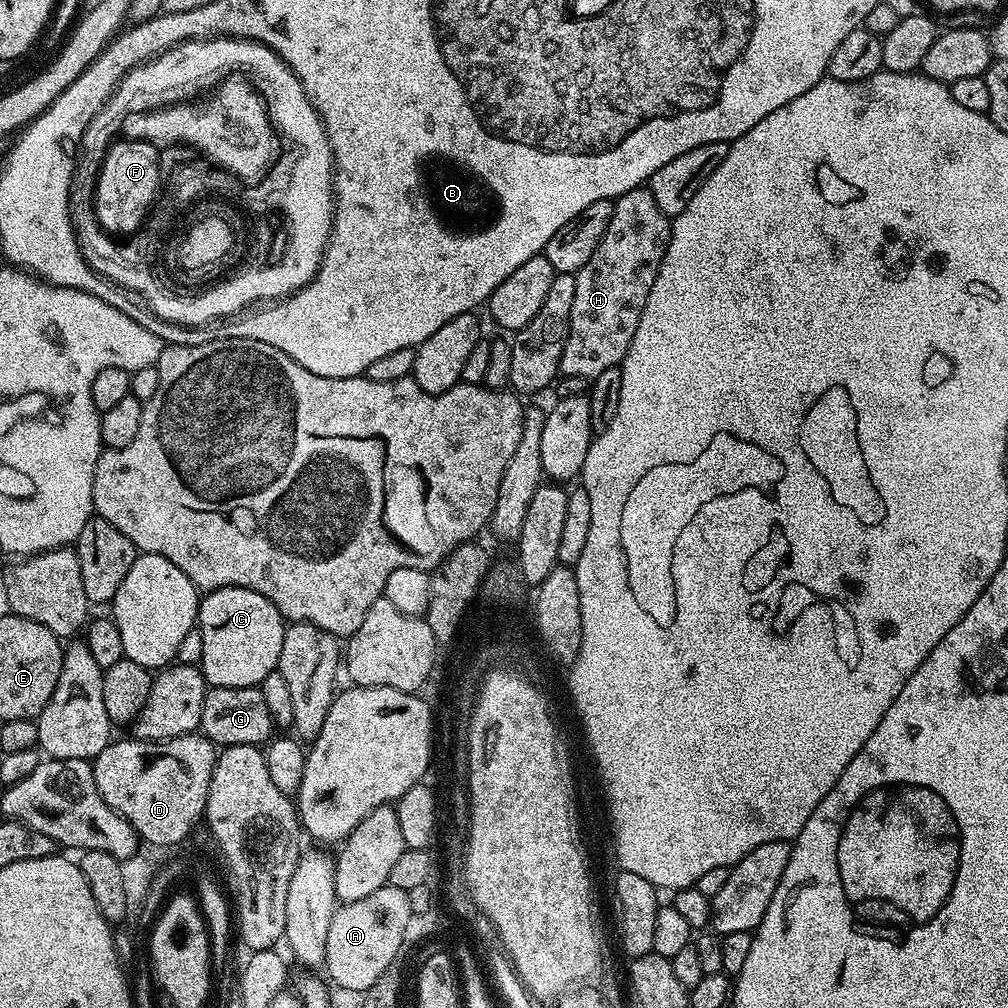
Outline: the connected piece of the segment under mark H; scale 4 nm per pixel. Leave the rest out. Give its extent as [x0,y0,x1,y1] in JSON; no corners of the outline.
[560,186,672,378]

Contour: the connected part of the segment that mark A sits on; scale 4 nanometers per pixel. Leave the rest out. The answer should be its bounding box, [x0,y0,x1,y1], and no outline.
[323,883,414,994]

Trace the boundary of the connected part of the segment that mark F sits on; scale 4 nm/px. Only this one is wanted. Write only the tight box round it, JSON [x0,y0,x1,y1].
[96,138,162,236]

